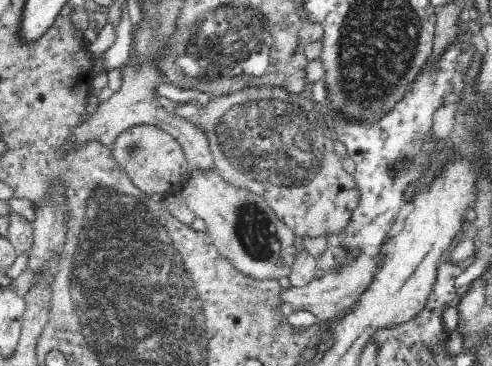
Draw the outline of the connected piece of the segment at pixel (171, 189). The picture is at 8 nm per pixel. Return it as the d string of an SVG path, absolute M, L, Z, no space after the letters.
M139 124L116 138L113 157L129 173L137 188L146 194L164 194L181 192L182 180L190 173L185 152L178 146L175 138L161 130L156 124Z

